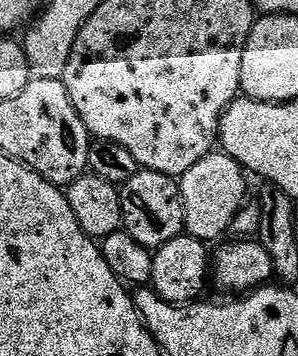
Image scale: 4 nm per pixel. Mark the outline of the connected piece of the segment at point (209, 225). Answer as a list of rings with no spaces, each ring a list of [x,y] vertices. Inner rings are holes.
[[[211,152],[204,156],[204,160],[192,164],[192,168],[188,168],[188,172],[184,172],[180,179],[185,233],[207,244],[213,244],[222,233],[225,235],[236,212],[240,212],[240,208],[248,201],[246,178],[247,171],[224,152]]]

